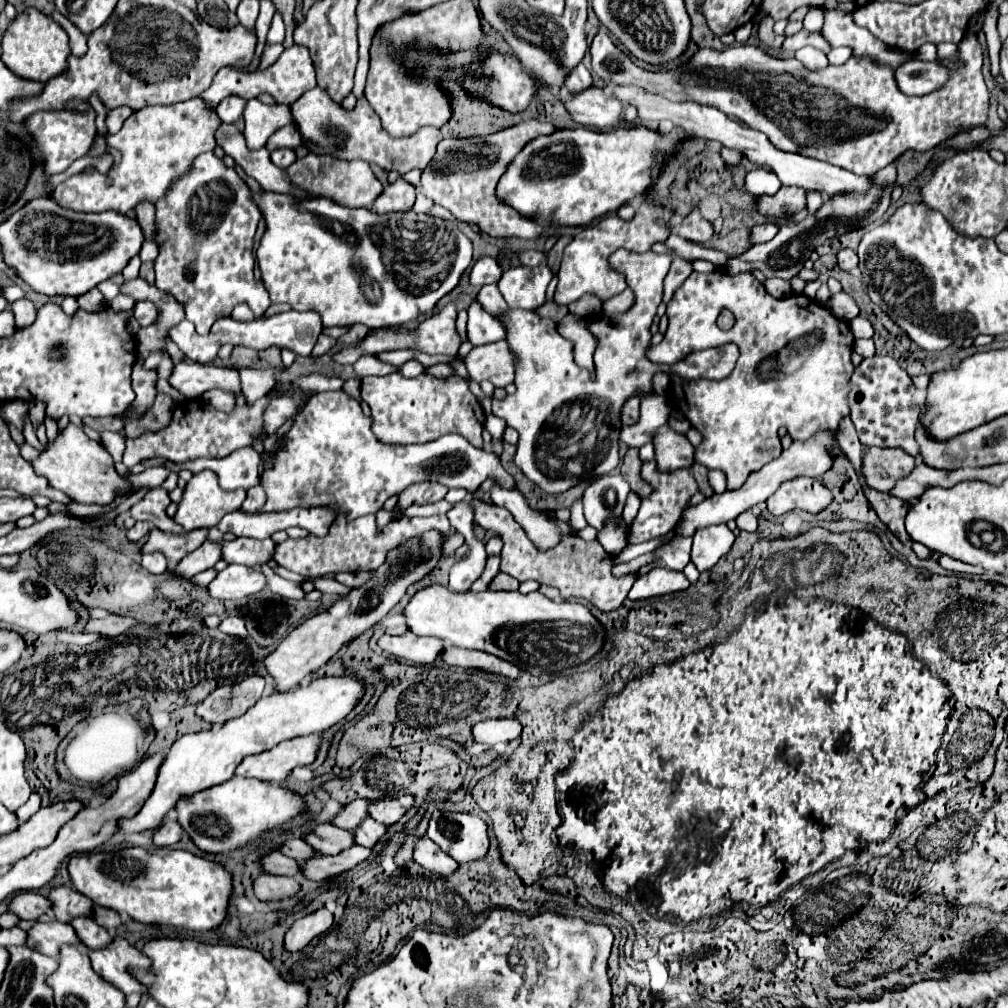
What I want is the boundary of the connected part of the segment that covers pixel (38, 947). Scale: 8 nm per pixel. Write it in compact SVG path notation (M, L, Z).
M36 922L26 934L24 946L52 958L56 958L56 948L60 948L60 944L80 944L72 926L62 922Z

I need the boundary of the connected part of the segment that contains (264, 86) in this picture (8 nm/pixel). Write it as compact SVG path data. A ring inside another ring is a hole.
M294 44L292 48L284 50L282 56L266 70L256 70L252 74L246 74L242 70L234 70L234 68L222 68L212 84L200 94L200 98L204 100L204 104L214 110L220 100L224 100L226 96L240 96L244 100L250 100L250 98L256 98L258 94L262 92L268 92L278 104L292 104L296 102L304 92L312 90L316 86L316 70L312 66L312 60L310 60L310 52L304 48L304 46L298 46Z

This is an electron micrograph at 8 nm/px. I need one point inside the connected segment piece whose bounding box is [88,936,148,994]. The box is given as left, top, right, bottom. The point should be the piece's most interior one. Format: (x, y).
(111, 962)

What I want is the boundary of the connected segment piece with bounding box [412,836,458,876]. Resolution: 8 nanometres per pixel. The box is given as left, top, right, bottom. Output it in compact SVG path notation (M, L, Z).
M422 836L418 840L418 844L414 846L412 858L418 864L426 866L430 872L436 872L436 874L442 874L442 876L448 876L458 868L458 862L452 860L446 852L442 852L428 836Z

